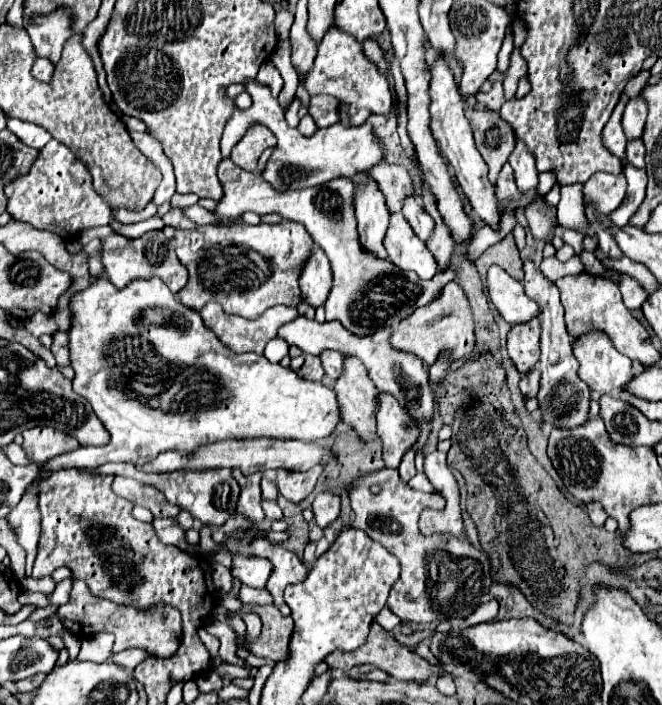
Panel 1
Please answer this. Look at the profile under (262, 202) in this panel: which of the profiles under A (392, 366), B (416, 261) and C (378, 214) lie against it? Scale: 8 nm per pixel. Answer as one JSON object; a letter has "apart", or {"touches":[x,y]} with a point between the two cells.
{"A":{"touches":[348,330]},"B":{"touches":[412,271]},"C":{"touches":[356,228]}}

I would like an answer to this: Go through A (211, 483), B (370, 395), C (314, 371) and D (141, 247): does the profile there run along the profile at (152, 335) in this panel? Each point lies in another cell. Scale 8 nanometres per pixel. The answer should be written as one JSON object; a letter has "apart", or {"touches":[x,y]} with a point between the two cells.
{"A":{"touches":[115,461]},"B":{"touches":[338,401]},"C":{"touches":[308,378]},"D":{"touches":[139,279]}}

